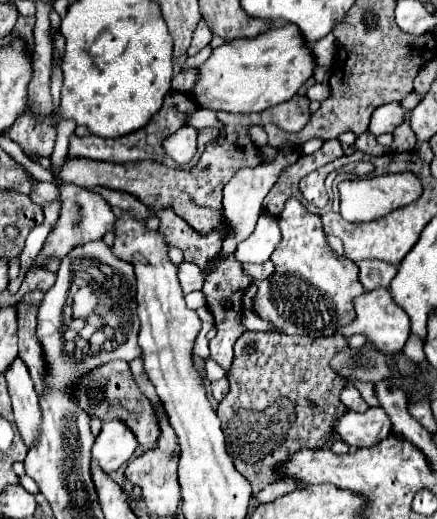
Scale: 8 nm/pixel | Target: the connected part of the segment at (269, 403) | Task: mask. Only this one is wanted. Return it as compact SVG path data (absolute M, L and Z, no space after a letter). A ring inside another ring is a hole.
M246 332L234 346L232 368L226 372L230 382L230 392L218 406L218 418L222 422L222 432L226 434L226 450L234 458L236 470L250 480L252 492L262 490L268 482L276 482L274 466L280 460L288 460L294 452L302 448L318 450L332 440L332 422L346 412L340 402L340 390L346 382L330 370L330 358L338 348L346 346L346 338L328 336L310 340L308 336L288 336L288 334L266 334L266 332ZM252 346L254 352L248 354L246 348Z

